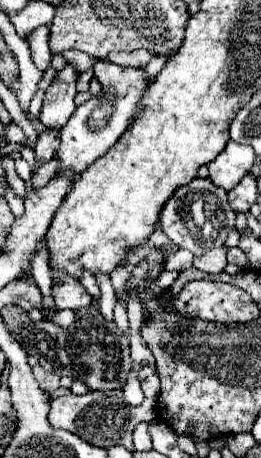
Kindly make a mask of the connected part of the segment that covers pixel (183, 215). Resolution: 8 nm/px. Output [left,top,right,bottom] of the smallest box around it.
[159,178,237,250]

